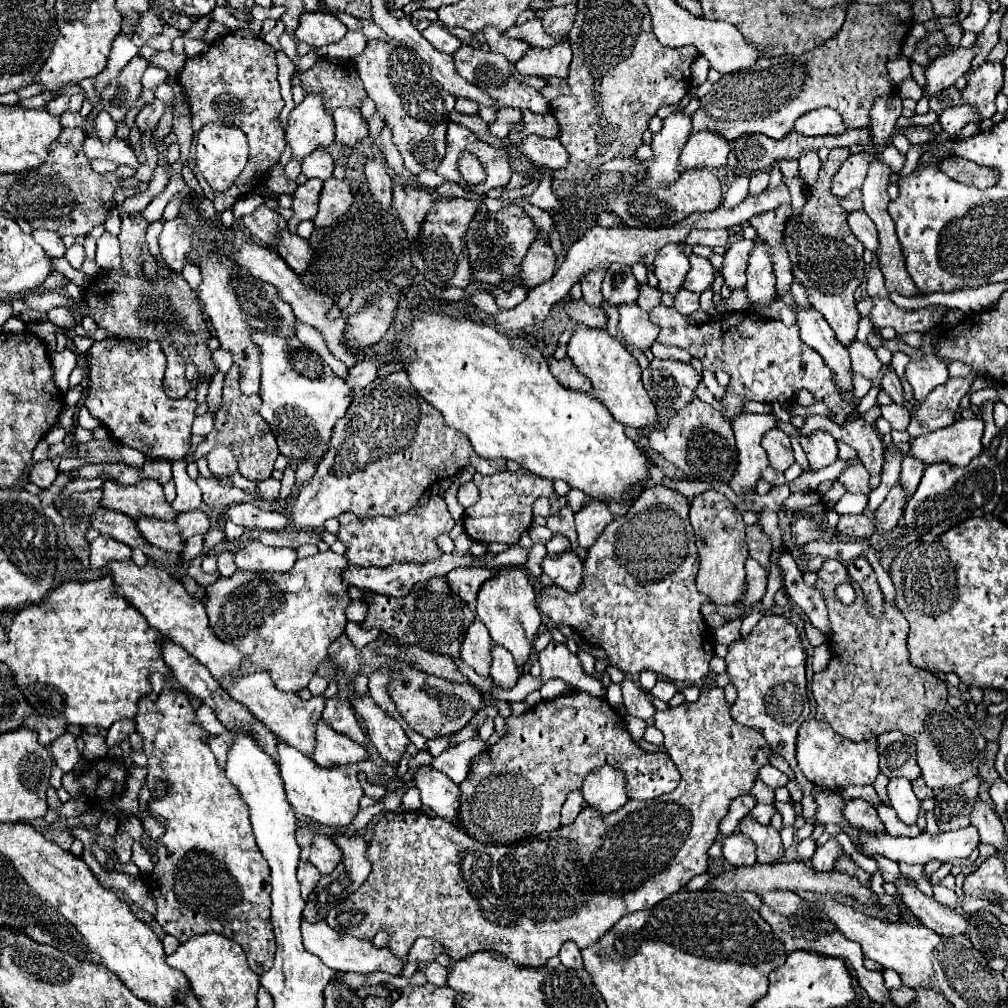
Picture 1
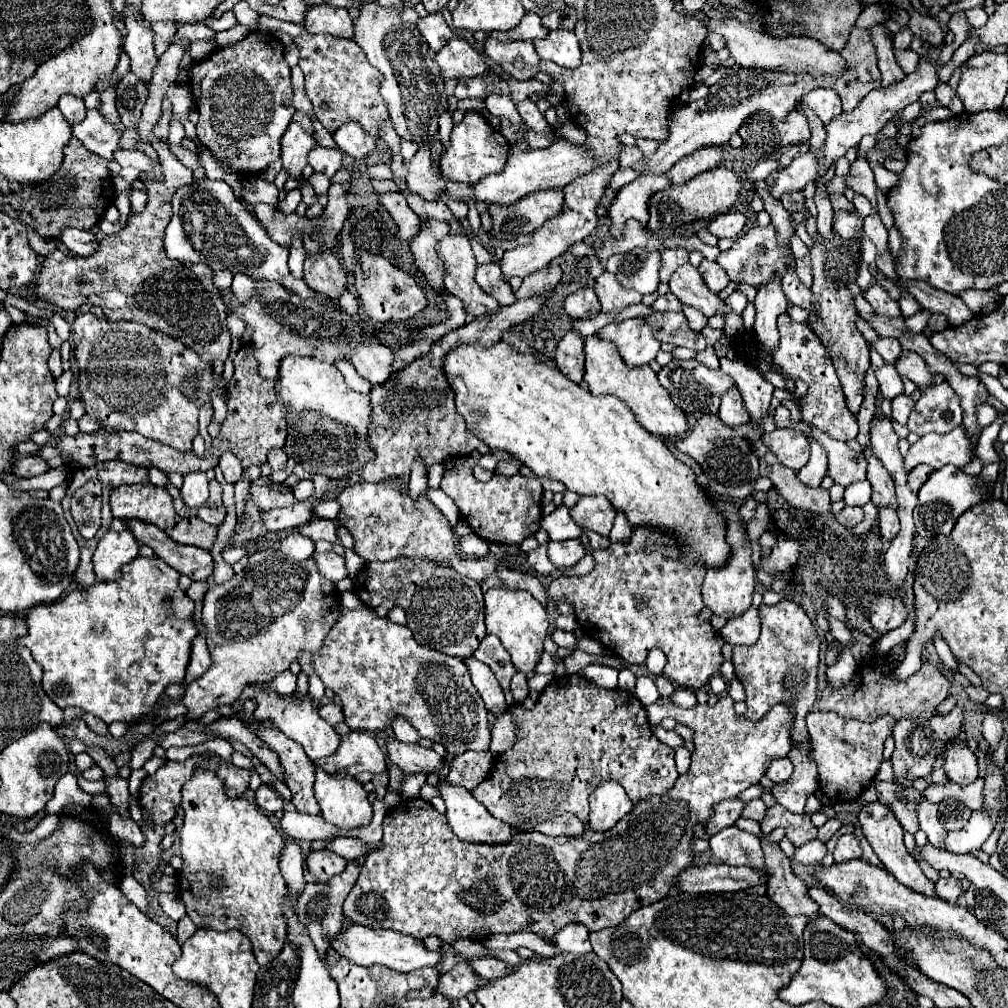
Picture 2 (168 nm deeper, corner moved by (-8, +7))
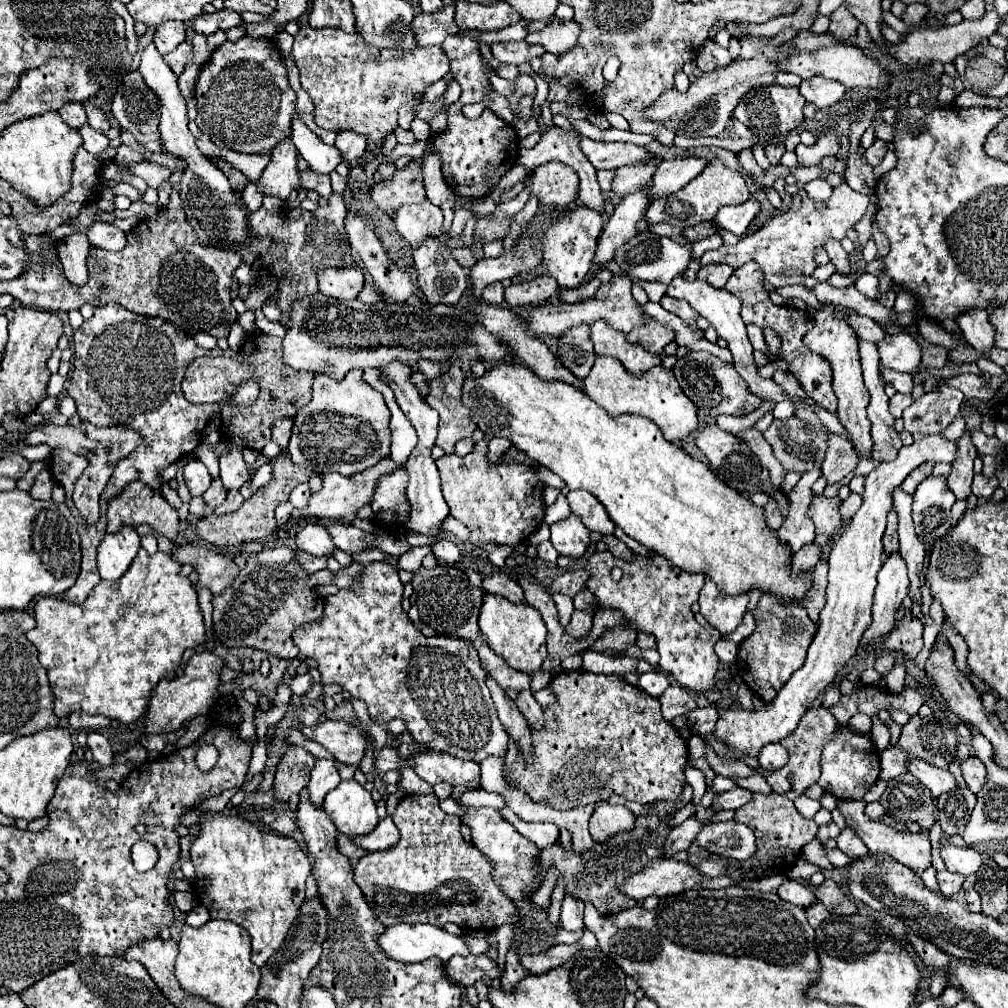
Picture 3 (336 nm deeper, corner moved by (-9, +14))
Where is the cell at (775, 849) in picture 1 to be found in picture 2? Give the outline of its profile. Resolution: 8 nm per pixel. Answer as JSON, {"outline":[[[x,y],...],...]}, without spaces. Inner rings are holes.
{"outline":[[[761,835],[761,845],[765,851],[765,863],[769,871],[767,895],[787,911],[787,915],[807,915],[811,919],[817,917],[819,907],[807,895],[807,885],[793,875],[787,855],[779,849],[779,845],[771,845]]]}

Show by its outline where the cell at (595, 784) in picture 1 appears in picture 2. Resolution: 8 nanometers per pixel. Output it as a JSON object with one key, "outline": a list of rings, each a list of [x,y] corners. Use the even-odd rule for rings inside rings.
{"outline":[[[603,781],[591,793],[589,803],[589,829],[599,833],[613,829],[633,809],[633,803],[627,799],[623,787],[615,781]]]}

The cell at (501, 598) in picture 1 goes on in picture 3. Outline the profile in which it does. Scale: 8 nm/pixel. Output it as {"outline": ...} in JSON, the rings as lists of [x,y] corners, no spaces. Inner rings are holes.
{"outline":[[[486,594],[478,624],[480,624],[482,636],[486,636],[488,646],[492,646],[494,652],[504,656],[512,668],[522,670],[522,672],[534,672],[534,670],[542,668],[542,662],[548,656],[546,626],[544,626],[542,616],[536,608],[532,608],[526,602],[514,604],[500,594]]]}

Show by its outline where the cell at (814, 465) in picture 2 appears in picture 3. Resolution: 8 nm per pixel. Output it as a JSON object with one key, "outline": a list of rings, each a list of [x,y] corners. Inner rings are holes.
{"outline":[[[812,468],[802,474],[798,484],[788,494],[790,500],[790,512],[784,524],[778,528],[776,536],[780,542],[784,542],[790,552],[798,552],[802,546],[814,542],[814,524],[808,516],[808,506],[812,500],[812,484],[820,478],[820,468]]]}

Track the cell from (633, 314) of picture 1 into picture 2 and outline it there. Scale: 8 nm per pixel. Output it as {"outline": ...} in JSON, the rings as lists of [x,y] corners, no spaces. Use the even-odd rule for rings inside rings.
{"outline":[[[641,317],[621,323],[609,323],[595,333],[595,337],[615,343],[627,367],[641,367],[655,359],[661,343],[651,335],[651,327]]]}

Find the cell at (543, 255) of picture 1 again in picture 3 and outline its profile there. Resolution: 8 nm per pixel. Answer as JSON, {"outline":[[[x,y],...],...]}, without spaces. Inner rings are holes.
{"outline":[[[536,276],[528,282],[516,282],[510,284],[504,290],[504,300],[508,302],[508,306],[524,306],[524,304],[540,304],[544,300],[548,300],[550,296],[554,296],[558,292],[558,284],[556,280],[552,280],[550,276]]]}

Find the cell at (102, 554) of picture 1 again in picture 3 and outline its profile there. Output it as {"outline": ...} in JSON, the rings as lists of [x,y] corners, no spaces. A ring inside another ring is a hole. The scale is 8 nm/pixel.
{"outline":[[[132,526],[106,534],[98,546],[98,570],[104,580],[120,580],[140,550],[140,536]]]}

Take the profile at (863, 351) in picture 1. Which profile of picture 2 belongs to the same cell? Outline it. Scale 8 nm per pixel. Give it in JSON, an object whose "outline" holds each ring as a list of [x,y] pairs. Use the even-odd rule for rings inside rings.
{"outline":[[[885,363],[881,369],[877,369],[875,375],[879,381],[879,391],[885,399],[895,399],[897,395],[903,393],[903,381],[901,381],[901,377],[893,365]]]}

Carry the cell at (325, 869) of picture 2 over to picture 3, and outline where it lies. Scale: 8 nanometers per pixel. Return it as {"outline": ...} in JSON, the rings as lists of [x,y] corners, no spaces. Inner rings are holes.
{"outline":[[[338,834],[338,838],[336,838],[336,848],[338,848],[340,854],[348,856],[350,860],[358,860],[358,858],[362,858],[362,856],[366,854],[366,850],[358,848],[358,846],[356,846],[348,836],[344,836],[344,834]]]}

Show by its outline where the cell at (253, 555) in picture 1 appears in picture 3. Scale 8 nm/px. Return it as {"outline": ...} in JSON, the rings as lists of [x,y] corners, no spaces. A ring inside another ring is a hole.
{"outline":[[[320,524],[302,526],[296,534],[296,548],[314,556],[330,556],[332,550],[336,550],[326,528]]]}

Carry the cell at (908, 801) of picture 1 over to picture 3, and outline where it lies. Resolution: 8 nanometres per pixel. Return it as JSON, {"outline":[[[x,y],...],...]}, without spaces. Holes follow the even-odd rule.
{"outline":[[[946,834],[940,838],[940,856],[942,856],[942,860],[950,872],[956,872],[962,876],[976,874],[980,864],[982,864],[980,854],[976,850],[954,846]]]}

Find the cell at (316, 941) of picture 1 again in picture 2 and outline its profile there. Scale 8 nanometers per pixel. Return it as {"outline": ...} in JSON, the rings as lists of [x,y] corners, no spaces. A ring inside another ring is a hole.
{"outline":[[[351,925],[345,931],[341,931],[331,941],[331,947],[335,947],[335,951],[339,951],[341,955],[347,955],[357,965],[371,967],[371,965],[379,963],[379,965],[385,965],[399,973],[409,973],[409,971],[415,971],[415,969],[421,969],[427,965],[435,967],[441,961],[441,953],[427,951],[423,941],[417,937],[401,935],[391,929],[371,929],[371,927],[363,927],[363,925]]]}

